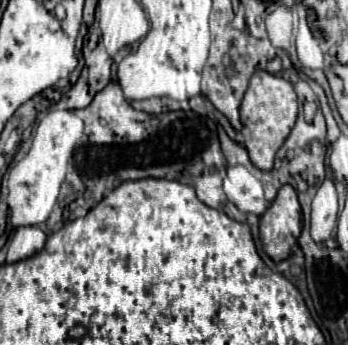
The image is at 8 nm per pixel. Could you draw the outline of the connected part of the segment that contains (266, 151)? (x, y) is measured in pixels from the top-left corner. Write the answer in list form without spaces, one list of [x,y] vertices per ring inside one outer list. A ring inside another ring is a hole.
[[[256,71],[250,79],[248,91],[240,105],[240,119],[242,119],[242,135],[244,135],[244,147],[250,155],[250,161],[262,169],[270,171],[274,165],[274,155],[286,141],[288,133],[292,131],[298,115],[298,101],[296,91],[290,81],[272,75],[268,71]]]

